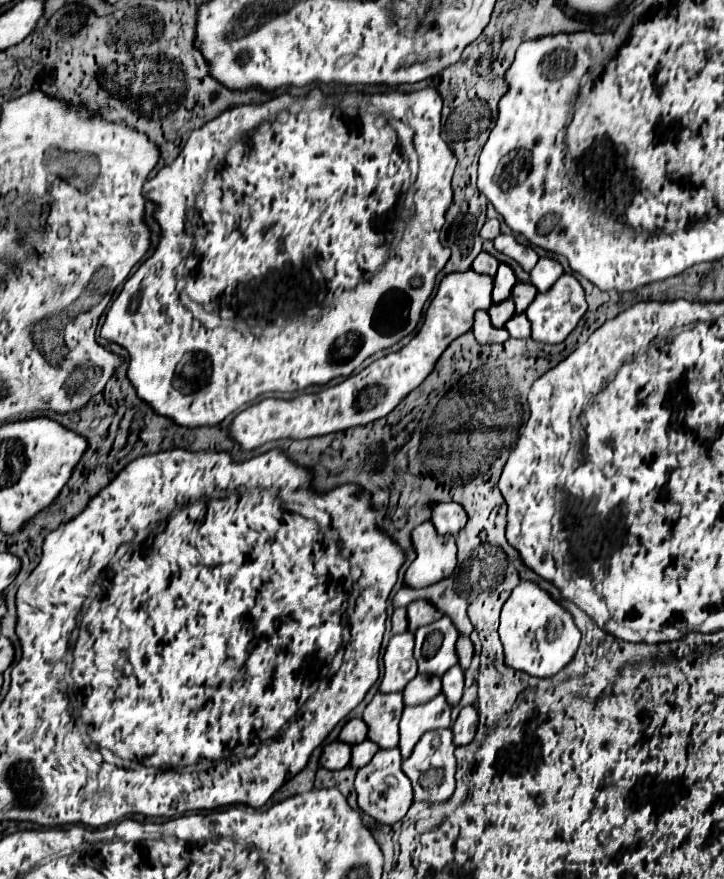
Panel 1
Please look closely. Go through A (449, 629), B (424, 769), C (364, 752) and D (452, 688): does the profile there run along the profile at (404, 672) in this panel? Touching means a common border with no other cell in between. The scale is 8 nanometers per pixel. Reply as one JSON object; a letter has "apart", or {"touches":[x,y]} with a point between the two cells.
{"A":{"touches":[413,652]},"B":"apart","C":"apart","D":"apart"}

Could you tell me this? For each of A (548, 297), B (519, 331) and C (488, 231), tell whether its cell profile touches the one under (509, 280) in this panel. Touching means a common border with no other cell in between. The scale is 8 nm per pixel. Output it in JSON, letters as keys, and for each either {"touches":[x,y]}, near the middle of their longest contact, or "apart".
{"A":"apart","B":"apart","C":"apart"}

